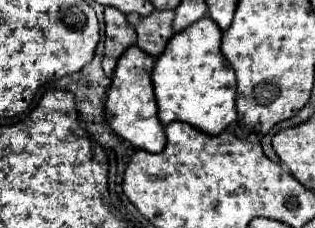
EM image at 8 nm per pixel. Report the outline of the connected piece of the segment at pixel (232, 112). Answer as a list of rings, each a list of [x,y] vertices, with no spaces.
[[[204,16],[190,28],[174,34],[162,56],[158,56],[152,82],[158,100],[158,118],[166,126],[170,122],[186,122],[204,134],[220,134],[228,124],[237,122],[236,76],[224,54],[220,52],[220,26]]]

